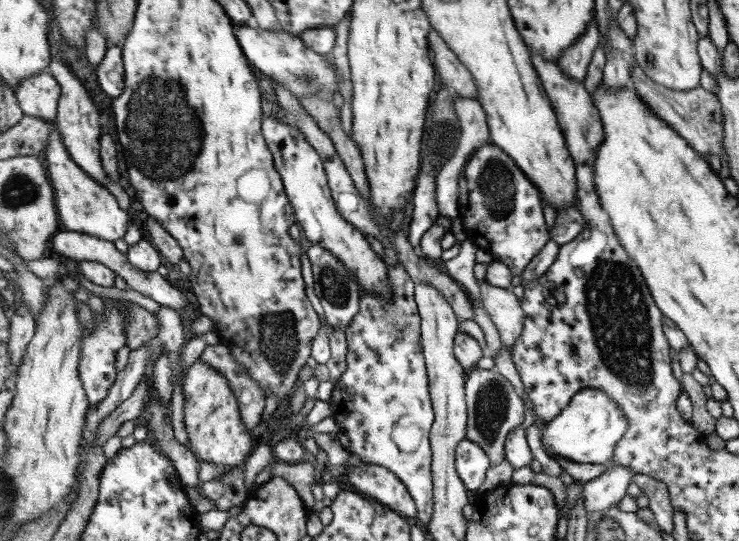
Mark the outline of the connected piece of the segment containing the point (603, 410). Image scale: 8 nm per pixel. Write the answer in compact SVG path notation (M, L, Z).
M603 389L579 391L565 410L544 428L543 449L549 457L564 458L581 464L605 464L613 461L617 443L624 438L629 426L624 409Z

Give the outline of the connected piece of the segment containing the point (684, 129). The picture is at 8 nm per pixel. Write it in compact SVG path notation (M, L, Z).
M638 63L633 68L631 77L631 88L637 90L637 95L649 105L649 109L677 130L681 137L684 137L693 148L697 149L697 152L702 152L706 156L715 154L718 157L723 154L723 117L719 100L715 94L703 88L695 88L687 92L671 90L649 78Z

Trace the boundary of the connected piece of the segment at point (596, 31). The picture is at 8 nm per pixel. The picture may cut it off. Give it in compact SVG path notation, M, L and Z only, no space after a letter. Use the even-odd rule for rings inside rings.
M594 16L588 31L564 52L560 59L561 69L565 70L565 74L569 74L573 81L585 82L594 52L599 46L600 25Z

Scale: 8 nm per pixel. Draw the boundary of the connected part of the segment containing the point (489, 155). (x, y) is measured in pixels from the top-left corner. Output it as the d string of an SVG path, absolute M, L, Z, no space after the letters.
M494 143L478 148L467 160L464 171L460 174L459 193L460 217L466 239L507 264L515 276L519 276L527 268L527 264L543 250L543 246L552 240L543 216L541 189L520 170L513 158Z

